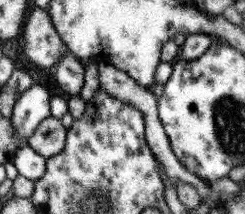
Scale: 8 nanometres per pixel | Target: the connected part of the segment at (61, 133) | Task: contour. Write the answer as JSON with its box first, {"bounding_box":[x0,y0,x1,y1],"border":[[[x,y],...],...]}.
{"bounding_box":[25,115,65,159],"border":[[[50,115],[39,122],[33,133],[26,139],[25,145],[47,159],[63,149],[65,136],[65,127]]]}

